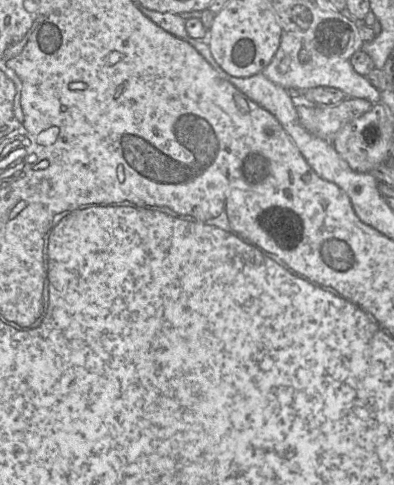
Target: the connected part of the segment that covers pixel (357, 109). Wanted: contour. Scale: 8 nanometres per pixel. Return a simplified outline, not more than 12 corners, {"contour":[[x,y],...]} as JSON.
{"contour":[[346,98],[334,106],[297,103],[301,124],[331,141],[373,104]]}

